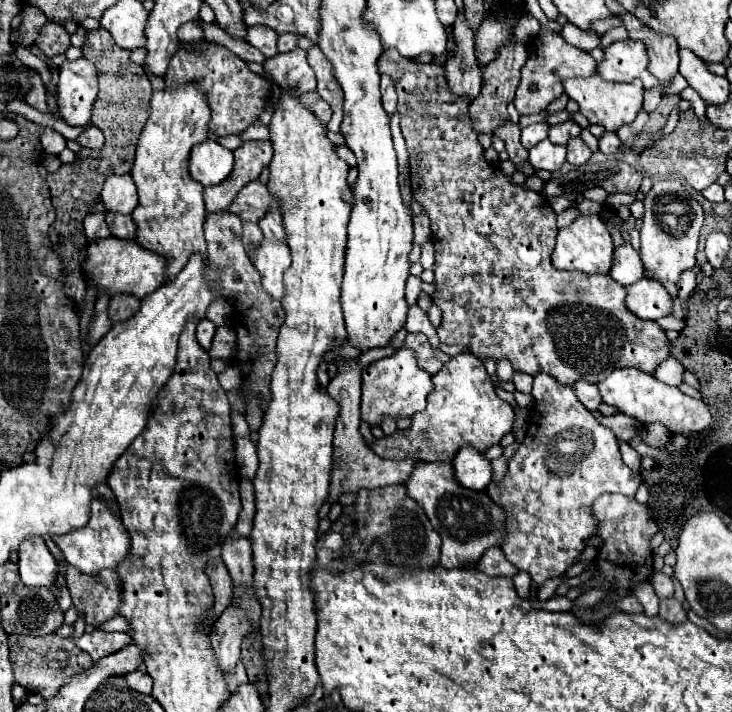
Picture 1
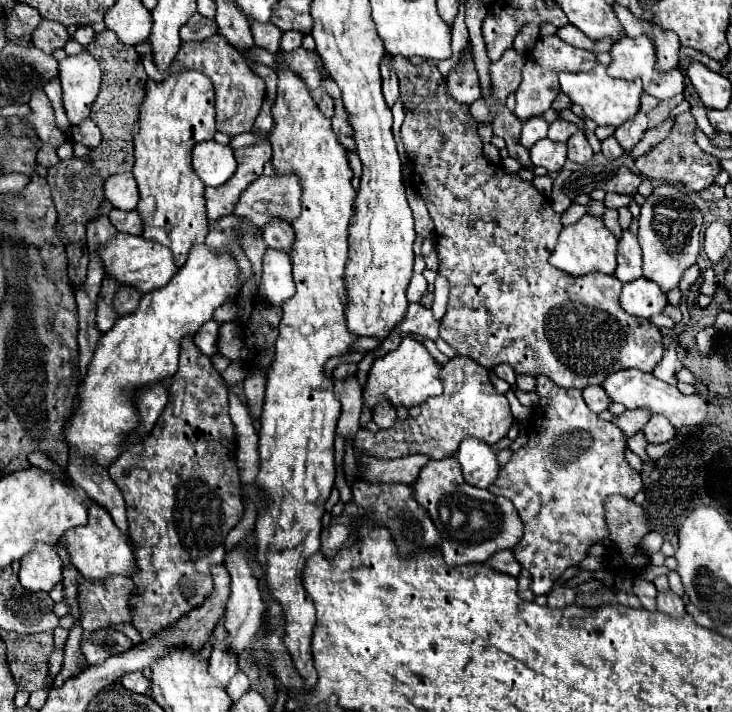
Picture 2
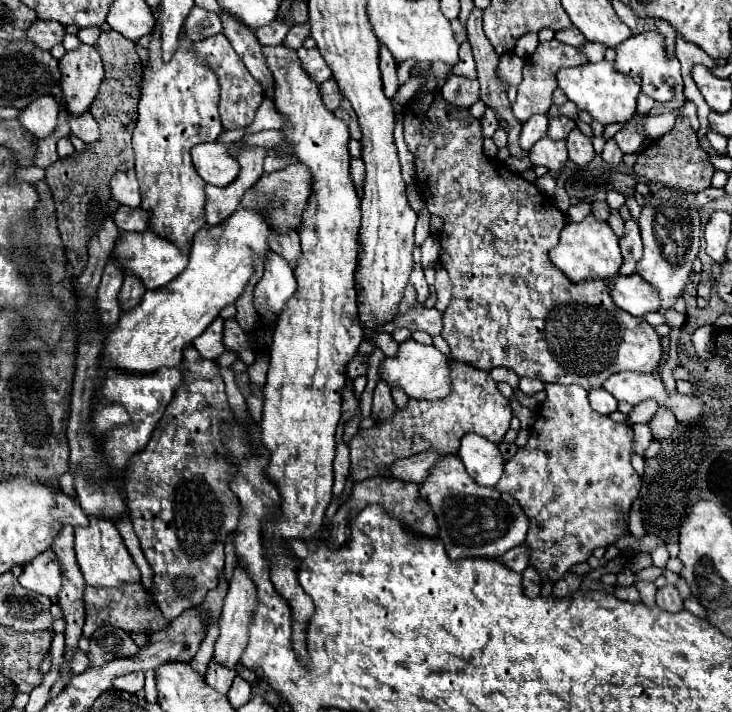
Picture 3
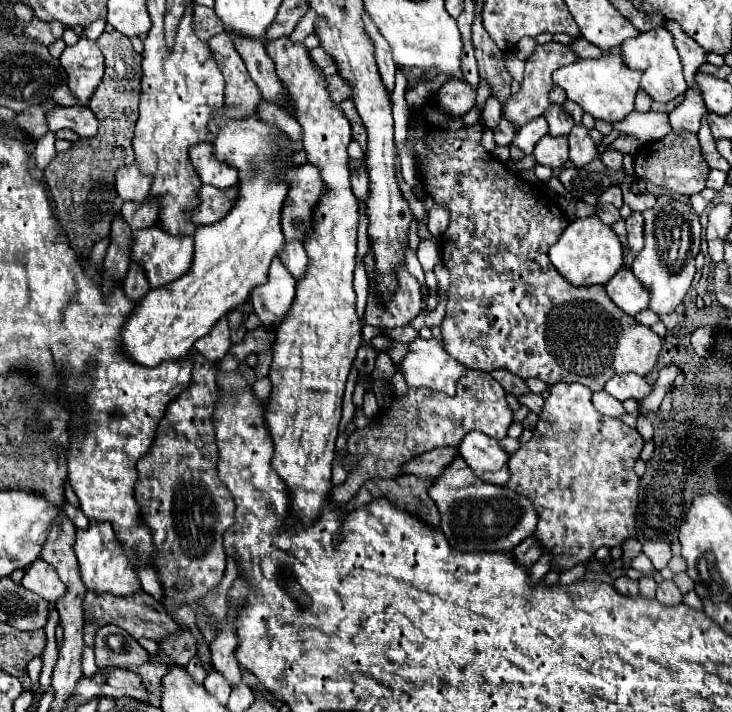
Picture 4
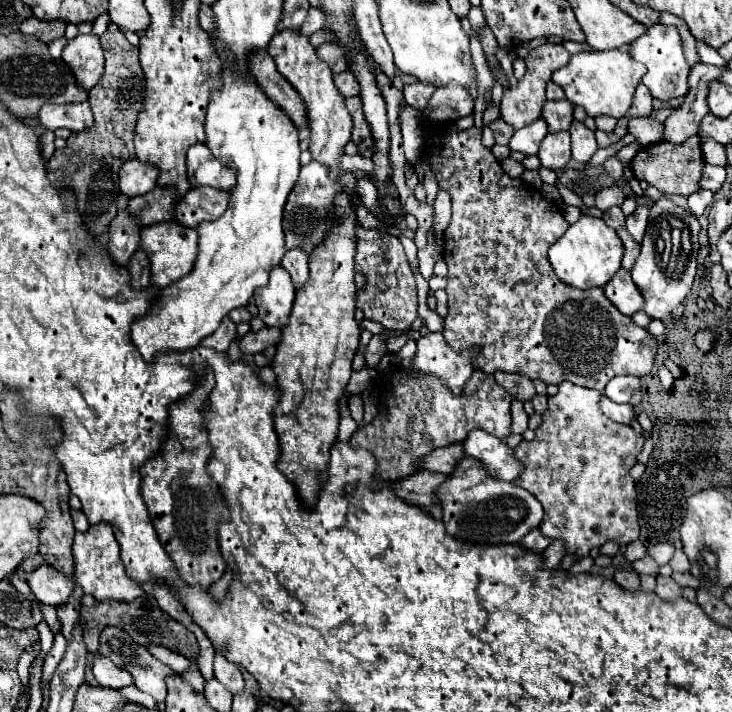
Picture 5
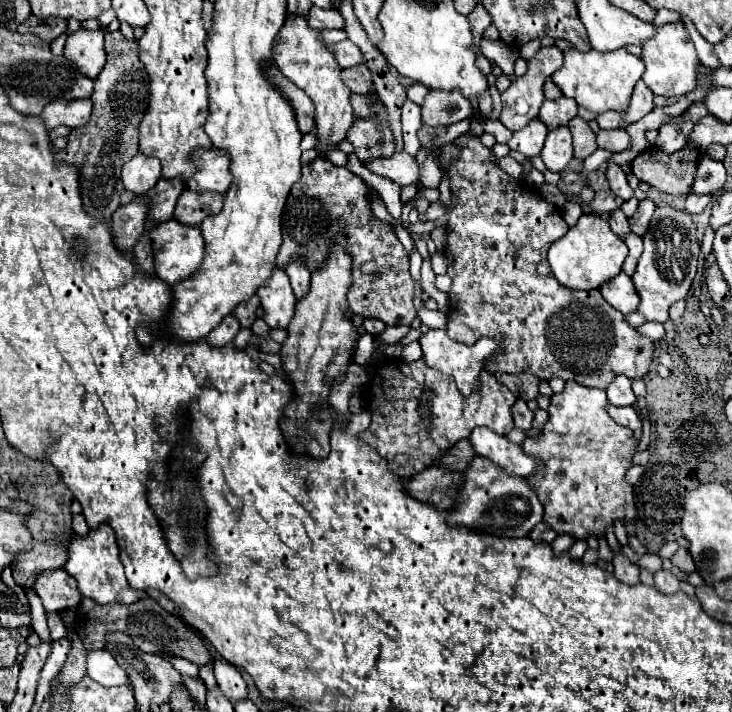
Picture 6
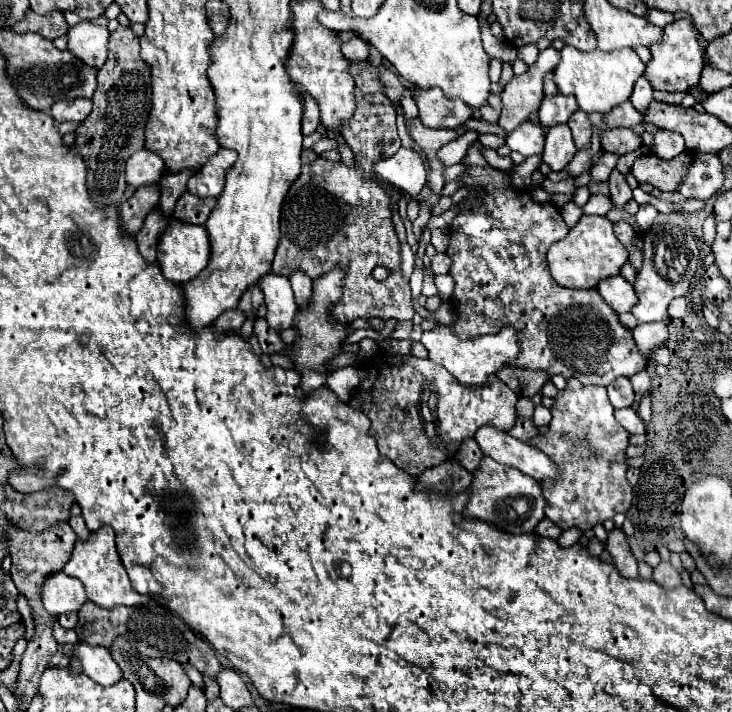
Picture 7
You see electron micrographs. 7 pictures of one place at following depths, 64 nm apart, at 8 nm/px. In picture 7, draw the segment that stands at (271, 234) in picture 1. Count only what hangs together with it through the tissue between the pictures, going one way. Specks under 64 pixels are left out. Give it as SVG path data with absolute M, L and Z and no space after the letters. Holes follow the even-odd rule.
M298 270L292 272L288 278L292 282L296 304L298 306L306 306L308 300L310 300L310 296L312 296L312 280L304 272L298 272Z

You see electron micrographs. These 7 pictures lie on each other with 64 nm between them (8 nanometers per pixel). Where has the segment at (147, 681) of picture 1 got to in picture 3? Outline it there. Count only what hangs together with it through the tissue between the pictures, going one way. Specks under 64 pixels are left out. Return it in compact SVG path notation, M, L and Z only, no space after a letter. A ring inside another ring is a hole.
M132 672L132 674L118 676L114 680L114 686L118 690L126 690L126 692L140 692L140 690L144 690L144 672Z

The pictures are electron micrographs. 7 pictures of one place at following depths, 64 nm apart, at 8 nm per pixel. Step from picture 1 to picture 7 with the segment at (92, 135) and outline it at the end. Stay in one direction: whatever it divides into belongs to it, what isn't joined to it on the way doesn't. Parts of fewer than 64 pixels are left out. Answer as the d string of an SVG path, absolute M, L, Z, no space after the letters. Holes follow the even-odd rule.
M76 98L68 102L54 102L50 106L50 116L56 122L84 122L92 110L92 100Z

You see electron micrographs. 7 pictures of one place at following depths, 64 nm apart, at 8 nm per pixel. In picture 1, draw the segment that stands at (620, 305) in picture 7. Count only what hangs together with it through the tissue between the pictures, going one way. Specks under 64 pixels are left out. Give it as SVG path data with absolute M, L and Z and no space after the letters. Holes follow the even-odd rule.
M642 278L636 284L630 284L626 290L628 310L640 316L642 320L658 320L672 314L674 300L660 282Z

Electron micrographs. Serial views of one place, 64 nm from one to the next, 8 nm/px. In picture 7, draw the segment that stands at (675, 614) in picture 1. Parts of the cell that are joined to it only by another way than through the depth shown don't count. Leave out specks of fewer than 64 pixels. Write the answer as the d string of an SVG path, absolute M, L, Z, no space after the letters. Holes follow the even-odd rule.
M660 562L654 568L654 582L666 590L672 590L672 588L680 586L680 574L668 562Z

